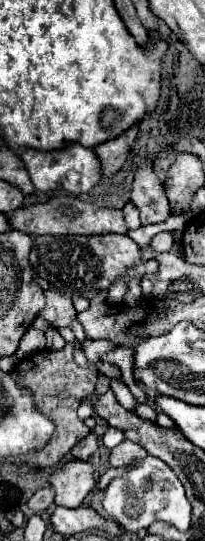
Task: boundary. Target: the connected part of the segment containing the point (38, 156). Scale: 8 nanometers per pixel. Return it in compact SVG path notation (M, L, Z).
M71 144L65 150L55 150L55 152L41 152L41 150L27 148L21 152L21 158L27 166L27 172L31 176L33 186L41 192L65 186L67 192L79 196L79 194L89 192L101 180L99 158L95 156L95 152L91 148L83 148L81 144Z

